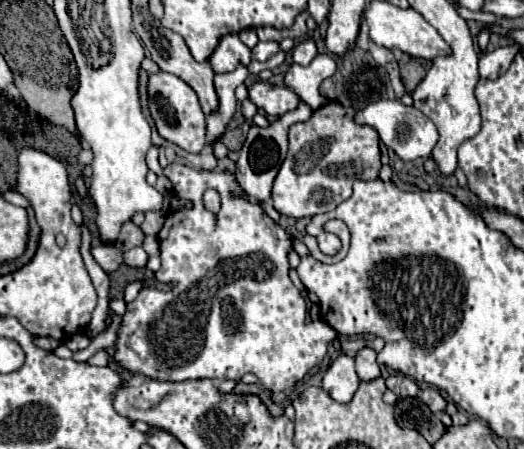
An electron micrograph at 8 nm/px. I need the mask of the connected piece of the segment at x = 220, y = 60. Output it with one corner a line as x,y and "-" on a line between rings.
228,34
209,58
215,73
231,72
238,64
250,64
250,48
242,44
238,34

